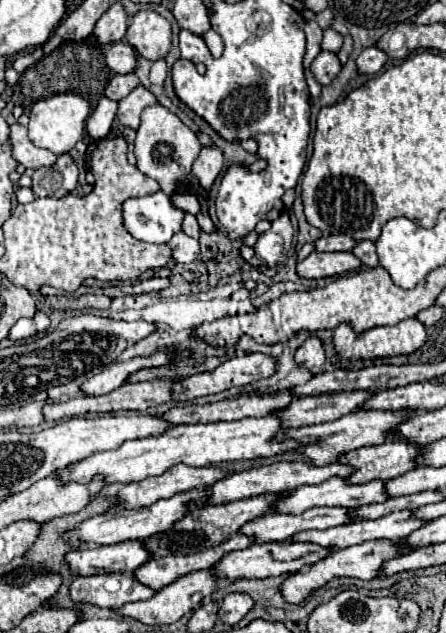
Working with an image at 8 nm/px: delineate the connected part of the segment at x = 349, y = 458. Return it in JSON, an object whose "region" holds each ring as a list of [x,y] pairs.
{"region":[[[388,439],[382,445],[370,445],[342,453],[338,463],[356,467],[356,471],[346,477],[346,483],[362,485],[372,479],[394,479],[396,475],[418,467],[414,461],[416,455],[420,455],[420,447],[412,443],[392,443],[392,439]]]}

